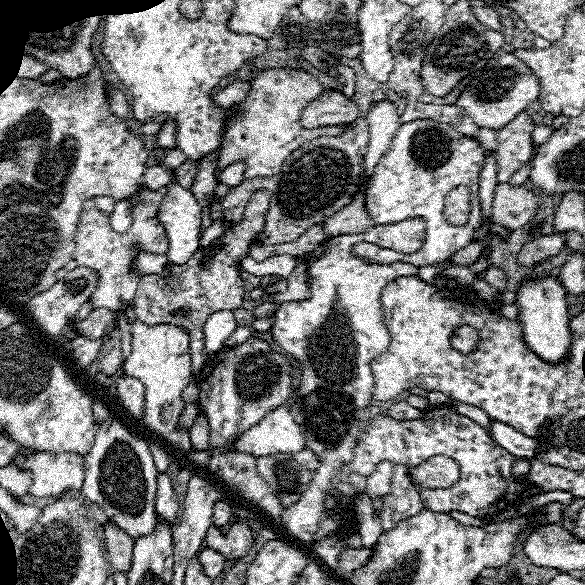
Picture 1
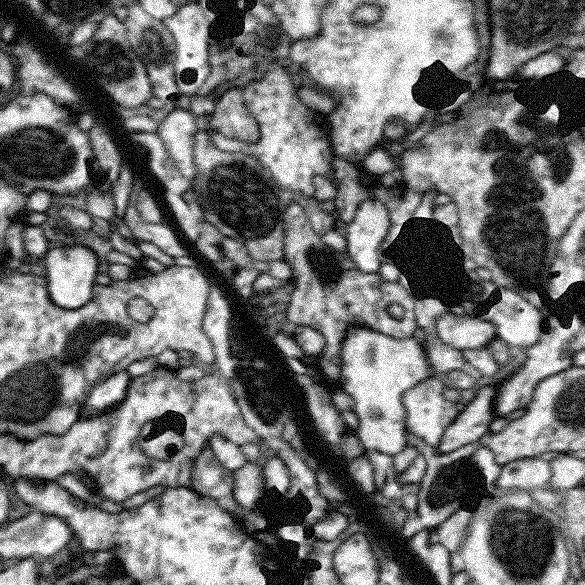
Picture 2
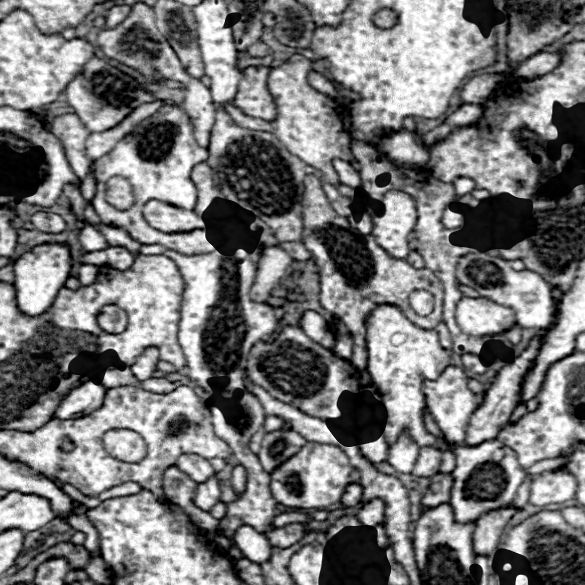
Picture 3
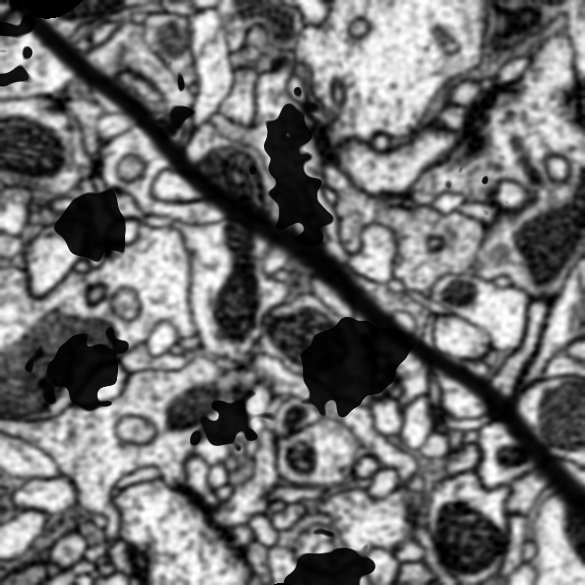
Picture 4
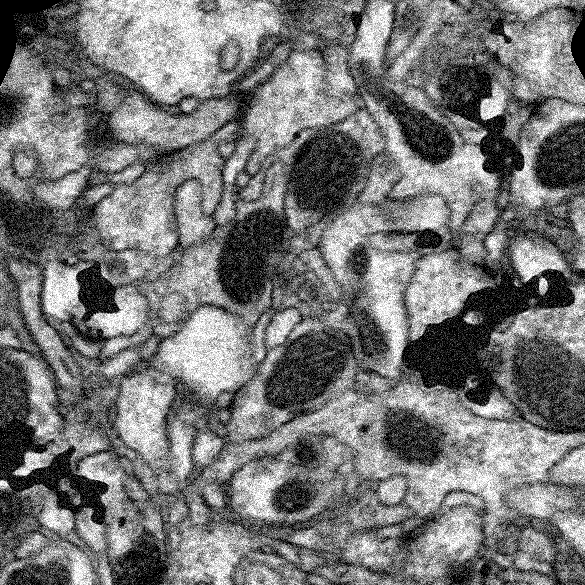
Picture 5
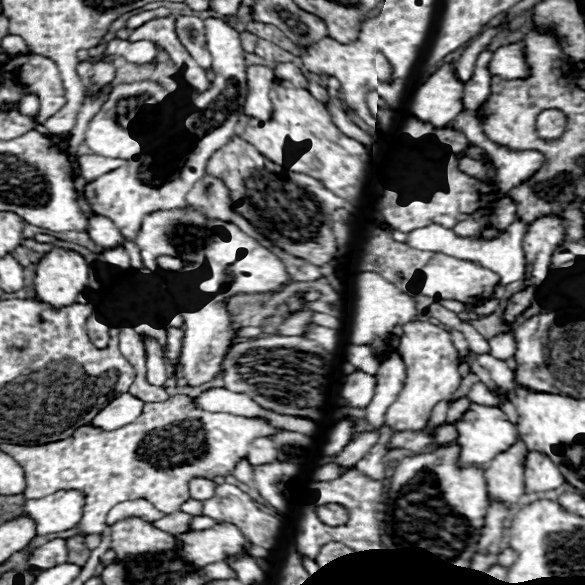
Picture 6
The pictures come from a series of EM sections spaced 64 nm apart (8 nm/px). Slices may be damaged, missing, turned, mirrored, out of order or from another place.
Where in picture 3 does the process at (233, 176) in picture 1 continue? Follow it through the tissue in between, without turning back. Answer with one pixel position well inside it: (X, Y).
(348, 176)

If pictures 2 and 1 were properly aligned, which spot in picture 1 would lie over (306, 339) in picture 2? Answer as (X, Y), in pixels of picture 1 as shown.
(225, 323)

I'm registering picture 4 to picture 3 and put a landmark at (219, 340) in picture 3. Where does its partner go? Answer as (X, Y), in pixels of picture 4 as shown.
(235, 312)

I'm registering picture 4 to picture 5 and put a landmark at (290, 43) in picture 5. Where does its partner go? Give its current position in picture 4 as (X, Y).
(285, 67)

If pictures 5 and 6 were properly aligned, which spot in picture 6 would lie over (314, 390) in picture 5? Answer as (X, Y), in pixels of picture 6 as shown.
(285, 398)

